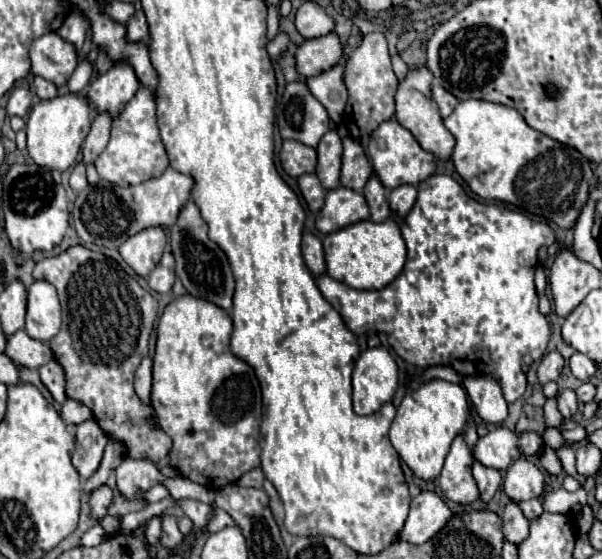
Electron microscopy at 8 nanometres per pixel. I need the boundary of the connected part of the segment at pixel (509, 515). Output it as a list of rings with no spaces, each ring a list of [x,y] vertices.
[[[508,503],[502,513],[502,531],[504,537],[512,543],[522,543],[528,537],[528,519],[522,515],[518,503]]]

